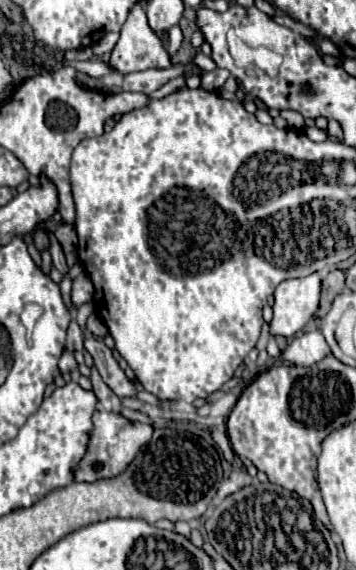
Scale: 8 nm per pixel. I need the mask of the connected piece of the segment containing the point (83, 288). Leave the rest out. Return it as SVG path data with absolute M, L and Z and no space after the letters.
M81 273L75 281L73 281L73 291L71 291L71 303L73 307L81 307L83 303L93 299L93 283L89 281L87 273Z

